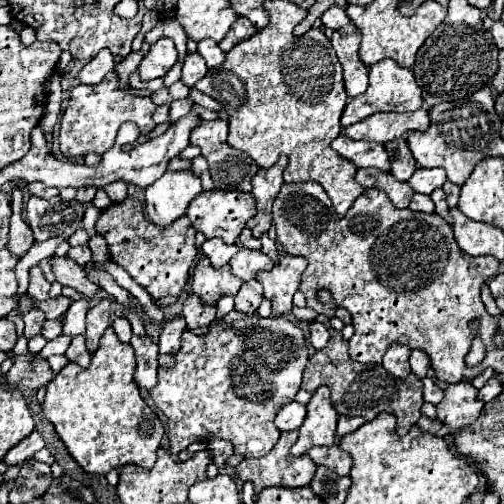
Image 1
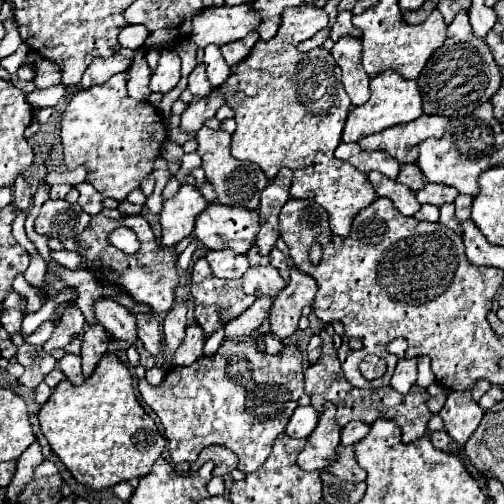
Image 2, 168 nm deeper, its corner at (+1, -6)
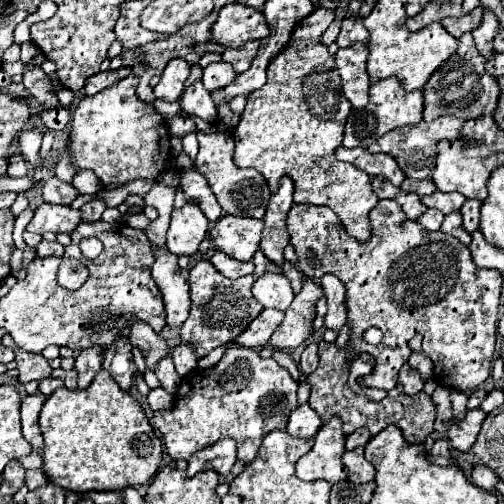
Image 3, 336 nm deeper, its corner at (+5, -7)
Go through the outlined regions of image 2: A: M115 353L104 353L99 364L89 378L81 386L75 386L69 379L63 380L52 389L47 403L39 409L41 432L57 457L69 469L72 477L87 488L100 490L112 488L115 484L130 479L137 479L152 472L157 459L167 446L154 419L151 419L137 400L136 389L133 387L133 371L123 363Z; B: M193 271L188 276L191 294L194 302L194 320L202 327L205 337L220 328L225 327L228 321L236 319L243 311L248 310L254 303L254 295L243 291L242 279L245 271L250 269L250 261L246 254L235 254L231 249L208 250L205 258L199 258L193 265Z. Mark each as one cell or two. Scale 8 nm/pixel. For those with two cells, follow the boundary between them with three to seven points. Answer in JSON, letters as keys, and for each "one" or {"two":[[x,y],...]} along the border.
{"A":"one","B":{"two":[[205,257],[210,271],[215,276],[239,278]]}}

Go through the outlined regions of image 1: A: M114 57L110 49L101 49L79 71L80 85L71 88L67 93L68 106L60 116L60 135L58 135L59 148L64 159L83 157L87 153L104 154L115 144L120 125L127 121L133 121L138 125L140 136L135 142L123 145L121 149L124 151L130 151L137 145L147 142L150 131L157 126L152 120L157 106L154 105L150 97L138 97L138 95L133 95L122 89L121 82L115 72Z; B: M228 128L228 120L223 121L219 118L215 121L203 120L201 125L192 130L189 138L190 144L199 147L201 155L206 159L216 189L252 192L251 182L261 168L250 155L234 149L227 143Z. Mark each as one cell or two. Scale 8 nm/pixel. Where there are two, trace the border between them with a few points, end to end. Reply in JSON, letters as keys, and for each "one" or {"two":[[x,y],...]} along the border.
{"A":{"two":[[114,70],[112,69],[95,84],[80,84]]},"B":"one"}

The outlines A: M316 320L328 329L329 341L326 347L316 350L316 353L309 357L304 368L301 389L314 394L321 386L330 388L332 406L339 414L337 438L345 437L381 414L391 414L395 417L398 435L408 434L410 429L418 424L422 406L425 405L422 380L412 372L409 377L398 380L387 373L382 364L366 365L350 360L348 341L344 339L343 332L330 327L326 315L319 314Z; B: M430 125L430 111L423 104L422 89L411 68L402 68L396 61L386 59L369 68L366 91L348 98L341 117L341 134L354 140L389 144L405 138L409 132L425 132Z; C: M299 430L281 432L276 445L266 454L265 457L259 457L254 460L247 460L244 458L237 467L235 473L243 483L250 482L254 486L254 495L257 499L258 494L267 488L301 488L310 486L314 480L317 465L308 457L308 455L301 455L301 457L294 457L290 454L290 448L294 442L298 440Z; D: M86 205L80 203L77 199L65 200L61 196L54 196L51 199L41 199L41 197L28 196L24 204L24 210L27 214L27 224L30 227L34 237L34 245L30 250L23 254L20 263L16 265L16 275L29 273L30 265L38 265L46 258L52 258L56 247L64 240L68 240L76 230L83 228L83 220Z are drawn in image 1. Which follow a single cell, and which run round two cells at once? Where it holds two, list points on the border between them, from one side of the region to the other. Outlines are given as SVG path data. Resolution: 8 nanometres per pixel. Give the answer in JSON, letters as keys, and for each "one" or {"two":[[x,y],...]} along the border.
{"A":{"two":[[339,416],[342,414],[349,416],[359,415],[365,421]]},"B":{"two":[[423,105],[408,112],[375,112],[357,123],[343,128]]},"C":"one","D":{"two":[[64,239],[62,237],[53,237],[35,242]]}}

